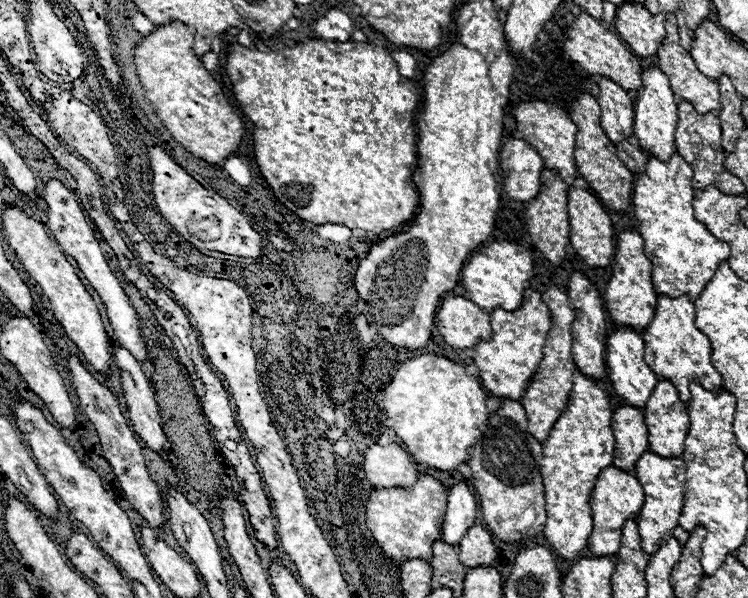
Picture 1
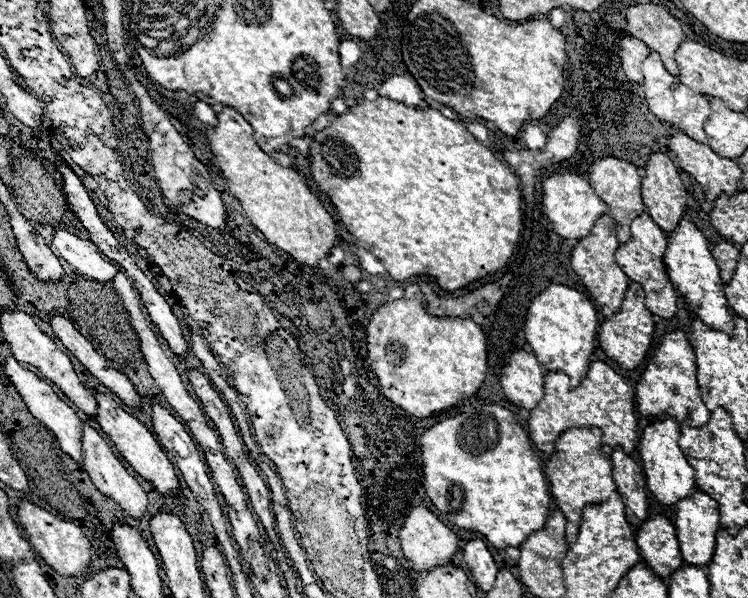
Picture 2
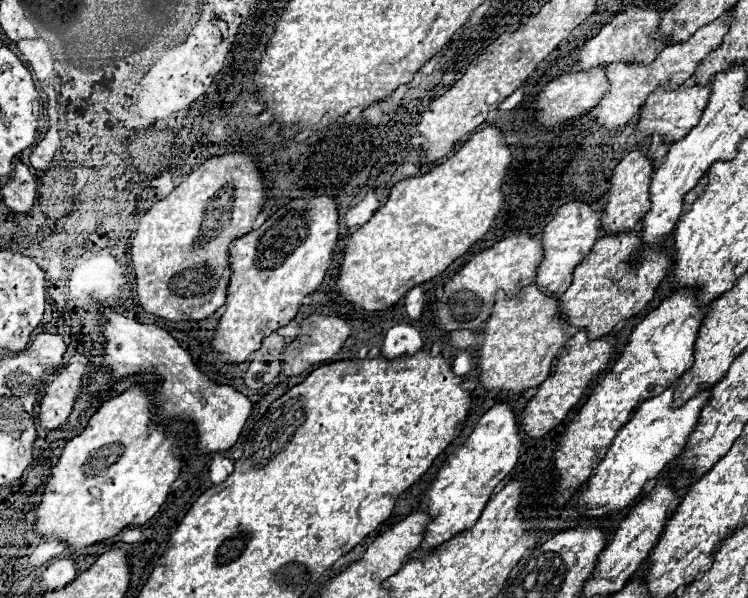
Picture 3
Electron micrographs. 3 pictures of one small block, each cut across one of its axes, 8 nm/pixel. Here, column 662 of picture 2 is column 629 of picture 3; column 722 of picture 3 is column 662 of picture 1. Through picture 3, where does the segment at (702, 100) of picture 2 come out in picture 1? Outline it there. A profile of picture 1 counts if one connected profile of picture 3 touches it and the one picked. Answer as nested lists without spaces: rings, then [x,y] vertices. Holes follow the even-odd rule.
[[[624,2],[616,10],[614,28],[620,40],[632,50],[636,56],[652,58],[656,56],[658,44],[662,42],[664,30],[664,16],[650,14],[638,2]]]

